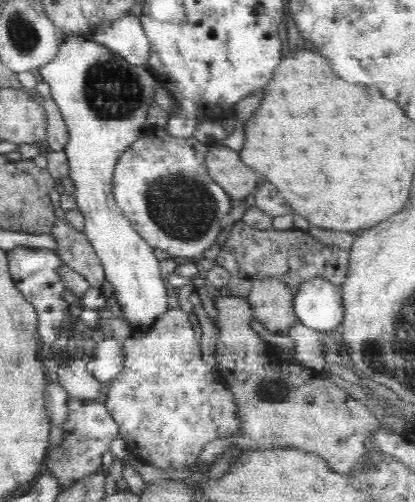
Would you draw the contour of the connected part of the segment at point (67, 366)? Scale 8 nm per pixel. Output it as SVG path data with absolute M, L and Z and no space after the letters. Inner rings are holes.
M68 357L65 363L59 364L57 380L67 390L68 395L87 397L91 400L100 395L101 382L90 376L81 357Z

